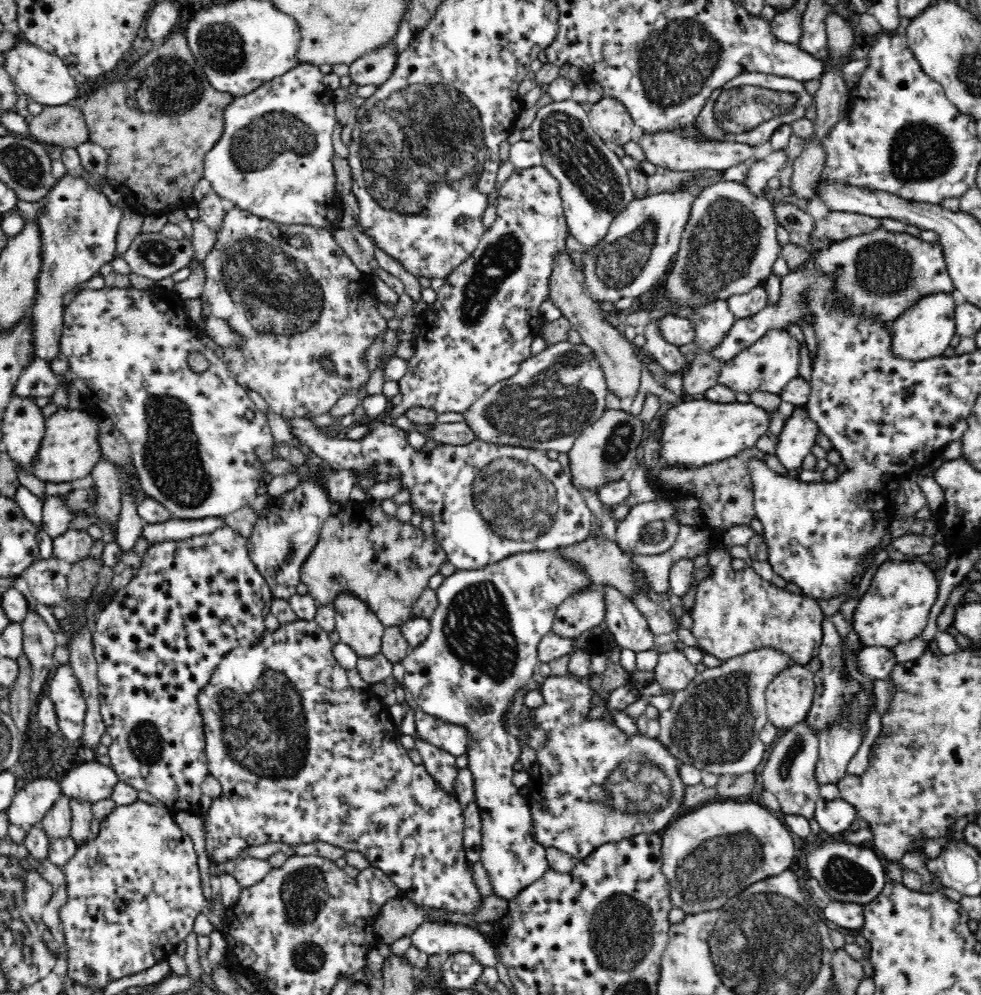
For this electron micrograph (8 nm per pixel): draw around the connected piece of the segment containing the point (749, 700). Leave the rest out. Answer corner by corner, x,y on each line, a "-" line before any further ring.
764,647
746,654
725,660
720,666
706,667
697,673
695,680
682,692
672,694
672,708
659,714
660,732
658,741
668,748
668,751
684,764
691,764
696,768
707,770
712,774
746,774
764,760
767,747
760,741
758,734
767,724
767,708
764,705
764,695
776,676
788,668
796,665
792,657
783,650

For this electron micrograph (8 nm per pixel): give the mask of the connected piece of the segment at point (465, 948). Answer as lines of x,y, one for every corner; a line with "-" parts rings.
424,921
411,934
412,943
426,955
470,954
483,969
496,969
496,948
476,928
461,923

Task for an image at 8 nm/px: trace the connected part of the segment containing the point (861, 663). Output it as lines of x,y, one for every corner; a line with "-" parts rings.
886,647
860,648
855,662
858,672
873,681
888,680
892,668
896,666
894,653

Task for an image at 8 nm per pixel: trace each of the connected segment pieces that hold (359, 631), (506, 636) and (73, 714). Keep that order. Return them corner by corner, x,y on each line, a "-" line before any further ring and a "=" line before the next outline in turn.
350,593
339,594
333,605
339,642
350,646
361,659
380,653
385,626
368,605
=
532,551
532,552
520,552
515,555
508,556
496,562
494,564
488,564
488,566
481,569
472,570
457,570
451,576
444,579
441,586
437,589
438,606
436,610
429,617
429,623
431,630
426,636
424,642
420,642
416,648
413,648
403,658
402,664
405,668
404,673
404,685
410,691
412,697
418,703
421,710
428,715
434,716
436,719
442,720
448,724
454,726
460,726
468,731
468,745
467,754
468,758
467,768
473,777
474,788
474,801
478,805
481,817
481,842
480,842
480,862
484,865
484,870
488,873
488,879
490,879
490,885
492,885
492,894
496,897
504,898
507,901
512,900
518,896
518,893
527,886
530,886
535,880
542,878
544,873
549,869
547,856
545,855
545,847
534,840
532,836
533,821
531,818
531,806
528,805
528,801
524,794
520,794
519,788
512,783
512,774
514,774
514,763
519,760
521,755
521,746
519,740
508,732
508,728
505,727
503,718
509,712
509,707
512,706
513,698
519,690
527,686
527,682
533,681
534,668
539,661
538,658
538,645
542,640
542,637
552,631
553,624
555,622
555,612
563,602
566,596
570,596
584,588
589,586
590,581
584,573
580,573
578,569
574,569
568,561
564,561
562,557
558,557
554,551
=
70,664
59,665
52,674
46,693
52,699
60,732
70,742
79,742
87,710
80,682

